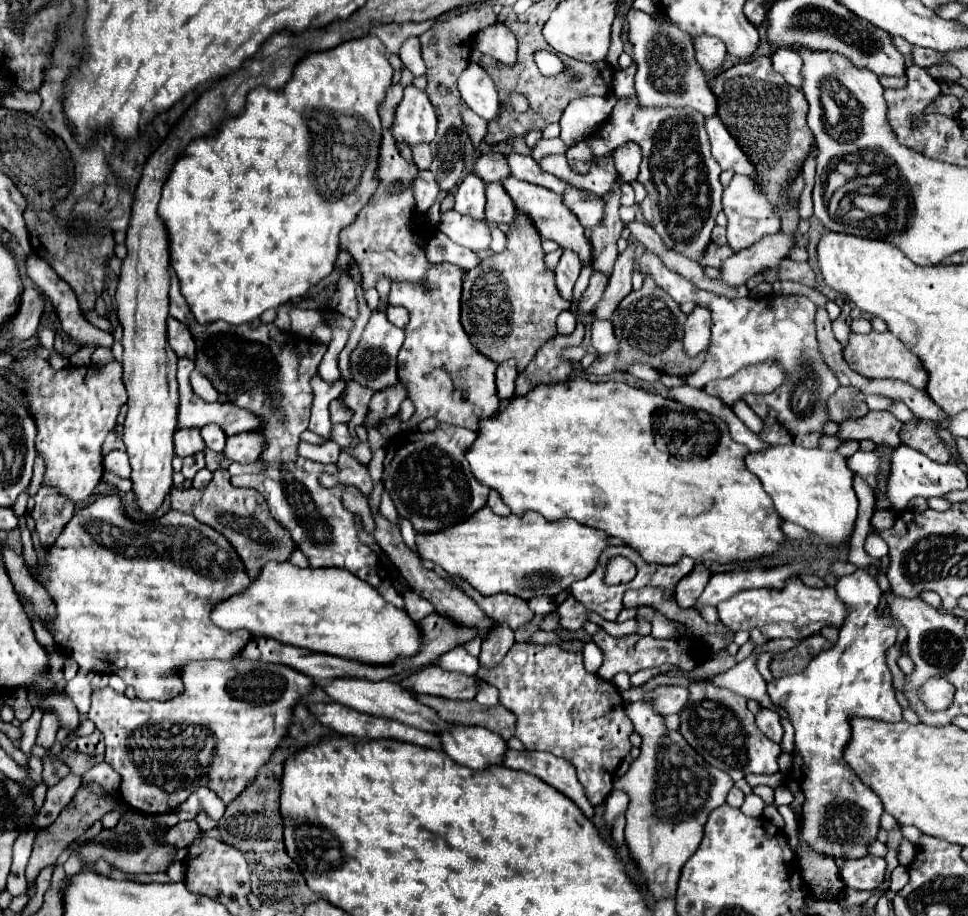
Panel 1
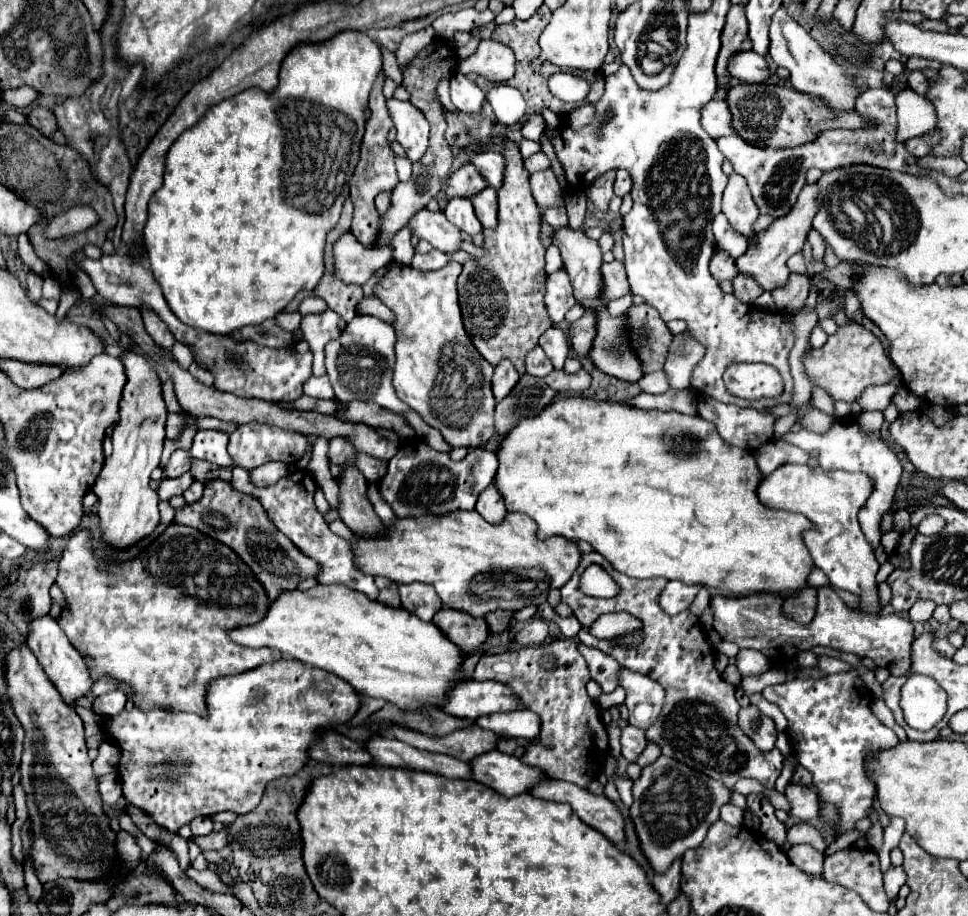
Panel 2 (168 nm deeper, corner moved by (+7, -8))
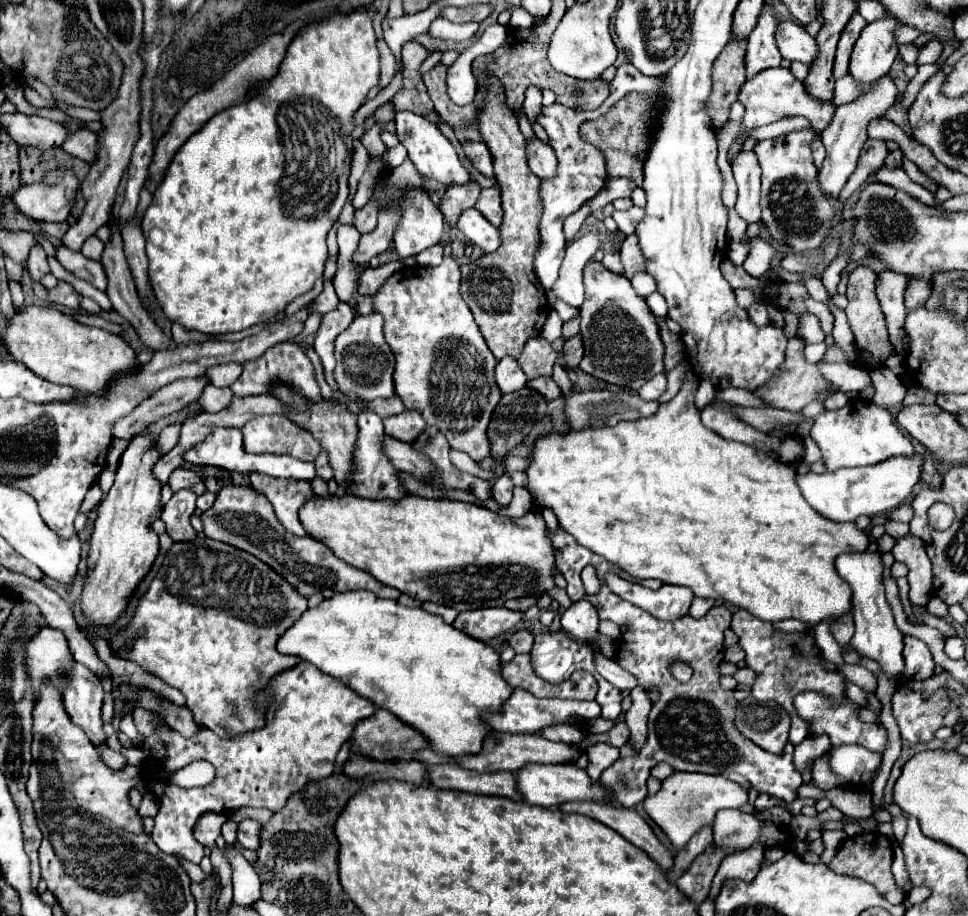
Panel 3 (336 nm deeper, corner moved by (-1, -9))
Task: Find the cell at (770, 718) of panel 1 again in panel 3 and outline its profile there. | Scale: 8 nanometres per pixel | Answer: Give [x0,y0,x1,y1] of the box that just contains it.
[735,696,791,754]

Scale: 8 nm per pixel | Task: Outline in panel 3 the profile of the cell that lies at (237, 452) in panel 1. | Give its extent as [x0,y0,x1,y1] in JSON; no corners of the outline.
[241,416,321,462]

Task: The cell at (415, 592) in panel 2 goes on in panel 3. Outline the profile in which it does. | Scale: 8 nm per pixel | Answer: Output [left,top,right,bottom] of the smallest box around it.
[423,604,459,624]

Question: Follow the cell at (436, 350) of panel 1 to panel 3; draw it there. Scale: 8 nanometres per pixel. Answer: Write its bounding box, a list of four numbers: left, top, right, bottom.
[373,256,501,462]

